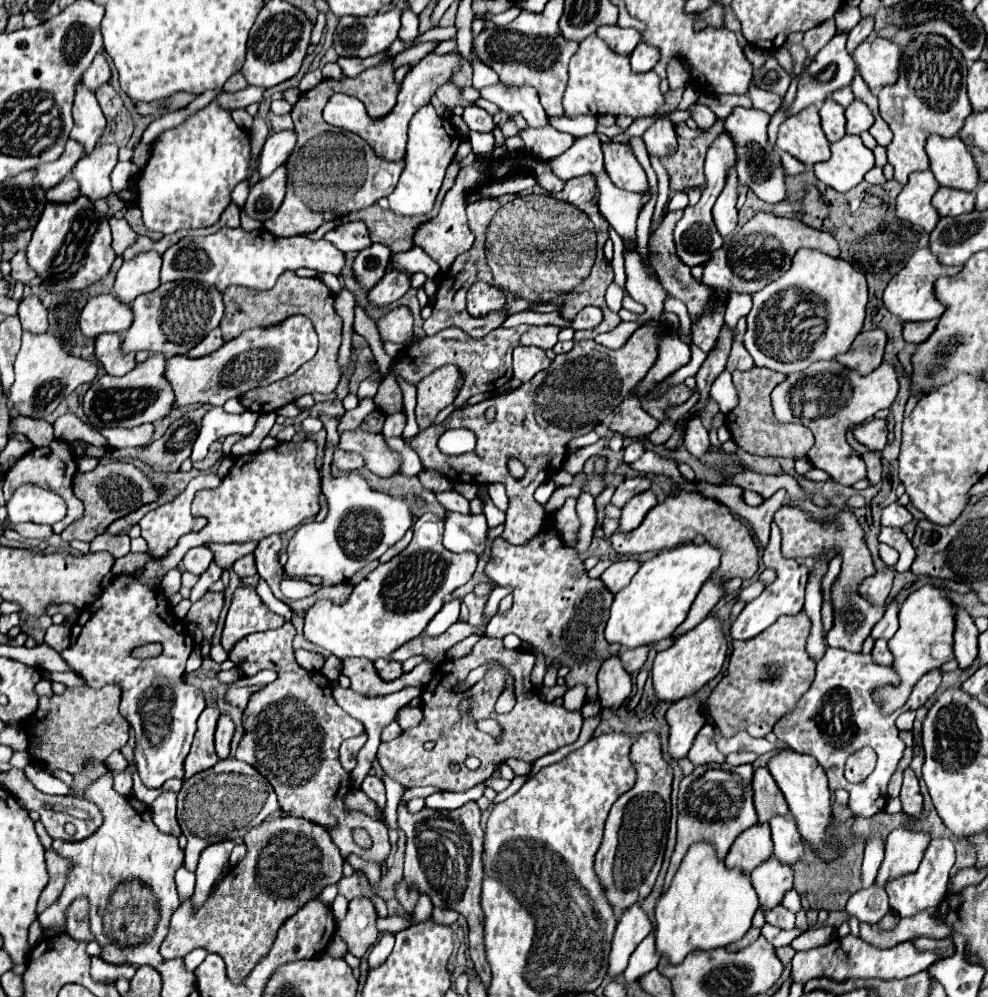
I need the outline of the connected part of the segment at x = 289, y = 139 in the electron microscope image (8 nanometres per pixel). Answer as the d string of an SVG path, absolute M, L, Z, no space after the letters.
M278 131L270 135L260 153L260 177L268 177L272 171L284 165L294 147L296 147L294 131Z

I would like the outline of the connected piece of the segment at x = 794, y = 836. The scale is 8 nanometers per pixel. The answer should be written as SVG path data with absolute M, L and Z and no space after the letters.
M792 815L772 817L770 827L774 841L774 857L778 861L784 861L784 865L796 863L796 859L800 859L800 855L804 853L804 841L798 833L794 817Z

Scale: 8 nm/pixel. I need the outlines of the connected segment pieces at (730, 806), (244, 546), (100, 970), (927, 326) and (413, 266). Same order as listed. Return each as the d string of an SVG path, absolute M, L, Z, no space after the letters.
M700 765L682 779L678 793L678 843L670 859L664 889L668 889L682 857L686 855L692 843L698 841L712 843L718 851L718 857L724 859L734 839L754 823L758 823L758 815L752 801L754 795L752 777L754 777L752 765L738 765L738 767L728 765L728 769L724 765Z
M256 541L250 543L224 543L224 545L208 545L214 553L214 561L222 567L222 569L230 569L234 565L236 559L254 553L256 549Z
M92 957L92 977L96 981L116 981L120 975L124 975L128 981L134 977L136 973L136 967L134 965L112 965L112 963L106 963L104 959L98 959L98 957Z
M930 319L930 321L916 321L916 323L904 323L904 339L908 343L922 343L926 341L934 329L938 325L938 319Z
M412 247L410 251L406 253L392 253L390 255L392 263L394 263L394 269L398 271L408 271L408 273L416 273L416 271L422 271L427 277L425 283L425 291L429 298L436 294L437 286L435 284L436 275L440 271L438 263L432 261L422 249L418 247Z

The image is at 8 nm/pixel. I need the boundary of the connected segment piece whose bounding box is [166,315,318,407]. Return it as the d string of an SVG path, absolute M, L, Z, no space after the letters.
M290 315L272 327L248 329L236 339L224 343L218 351L192 359L188 355L174 355L168 359L166 377L176 393L176 405L210 403L224 405L228 399L238 399L250 389L266 387L278 379L288 377L300 365L316 355L318 337L312 323L304 315Z

